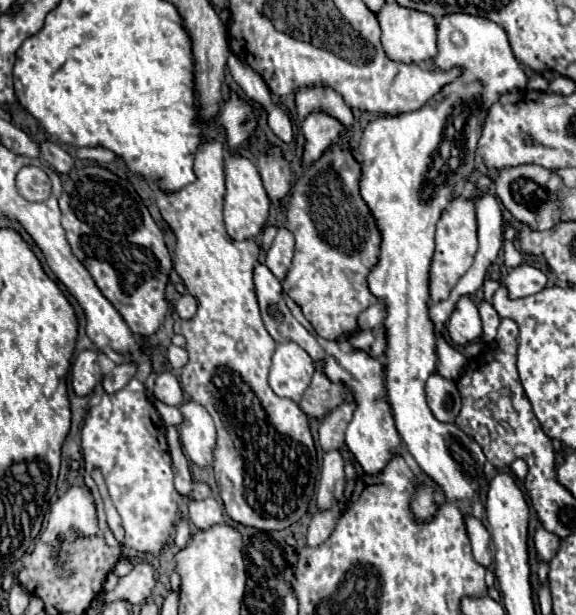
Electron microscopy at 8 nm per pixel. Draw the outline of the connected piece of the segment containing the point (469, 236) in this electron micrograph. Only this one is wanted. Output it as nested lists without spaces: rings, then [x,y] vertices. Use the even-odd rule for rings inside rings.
[[[455,197],[443,211],[435,231],[435,255],[429,269],[429,301],[437,303],[449,297],[455,283],[471,267],[477,253],[477,221],[475,221],[475,199]]]

